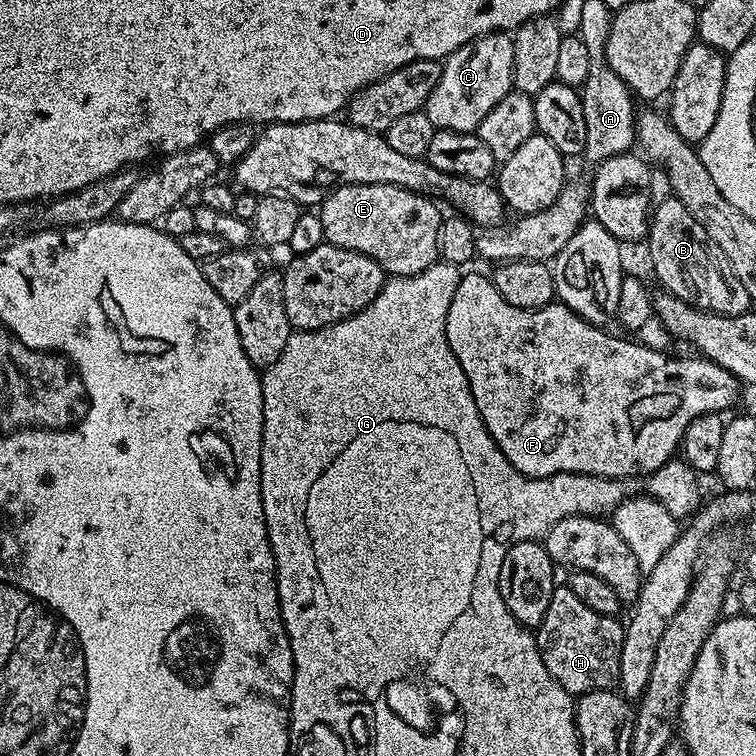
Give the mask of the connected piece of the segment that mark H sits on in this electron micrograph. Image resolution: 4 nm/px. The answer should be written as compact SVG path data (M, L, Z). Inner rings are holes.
M558 586L554 590L550 606L546 606L546 618L542 618L534 635L538 650L542 654L542 662L546 662L546 670L550 670L555 680L571 692L573 697L578 698L584 692L612 688L619 681L624 624L617 617L590 610L590 606L585 606L579 598L574 598L574 594L566 586Z

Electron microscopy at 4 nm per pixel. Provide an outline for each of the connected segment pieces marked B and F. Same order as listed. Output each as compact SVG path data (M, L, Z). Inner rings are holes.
M670 199L655 205L650 212L646 245L652 268L660 279L663 291L682 298L703 312L717 312L720 316L737 316L749 311L750 301L746 286L738 282L738 274L730 266L726 254L706 234L694 214L682 206L678 199Z
M467 271L461 275L458 290L454 290L454 298L450 302L450 310L446 310L446 342L450 342L450 350L454 350L454 358L458 358L466 374L466 382L470 382L470 394L474 394L474 402L478 406L478 414L482 414L486 430L492 435L505 458L524 476L553 476L559 472L576 472L578 475L601 476L621 481L626 476L647 478L677 455L680 442L686 434L686 426L690 426L694 418L711 412L727 413L727 408L732 403L737 403L742 391L741 381L730 374L730 370L718 366L713 360L705 360L699 354L668 356L667 351L648 348L635 339L625 338L623 335L611 336L604 331L608 330L584 320L577 312L559 302L533 309L510 306L510 302L506 302L502 294L498 294L487 275Z

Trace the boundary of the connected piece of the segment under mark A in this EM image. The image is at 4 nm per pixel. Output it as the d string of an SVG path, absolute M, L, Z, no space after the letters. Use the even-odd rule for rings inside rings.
M603 51L592 52L586 82L580 85L578 91L582 102L582 114L586 117L586 146L582 153L583 159L588 159L589 165L595 166L606 158L614 158L629 151L636 144L637 101L626 82L622 82L622 78L618 78L618 74L610 70L610 66L604 60Z

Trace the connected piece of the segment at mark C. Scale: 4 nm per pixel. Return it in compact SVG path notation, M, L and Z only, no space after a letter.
M491 32L480 36L470 44L464 44L458 50L451 52L443 61L438 86L430 94L430 98L424 103L423 111L430 118L430 122L442 132L475 132L476 128L506 98L508 92L513 91L514 85L514 42L507 32Z

